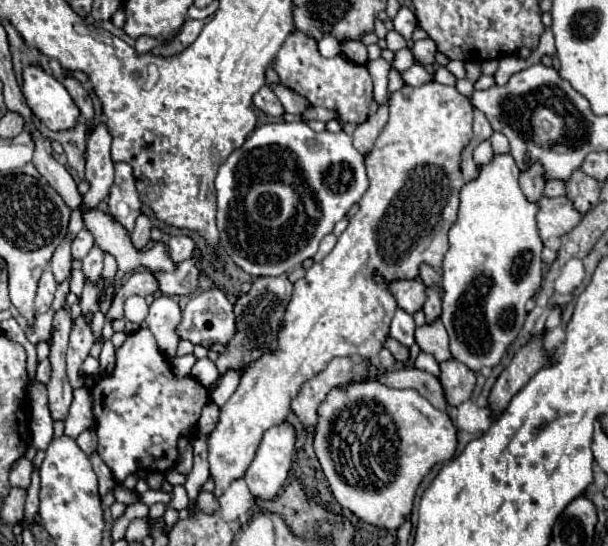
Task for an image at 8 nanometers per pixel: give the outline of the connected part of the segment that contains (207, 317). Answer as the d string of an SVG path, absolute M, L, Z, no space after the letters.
M220 289L194 295L182 311L182 321L176 327L176 335L194 345L226 345L234 337L232 303Z

